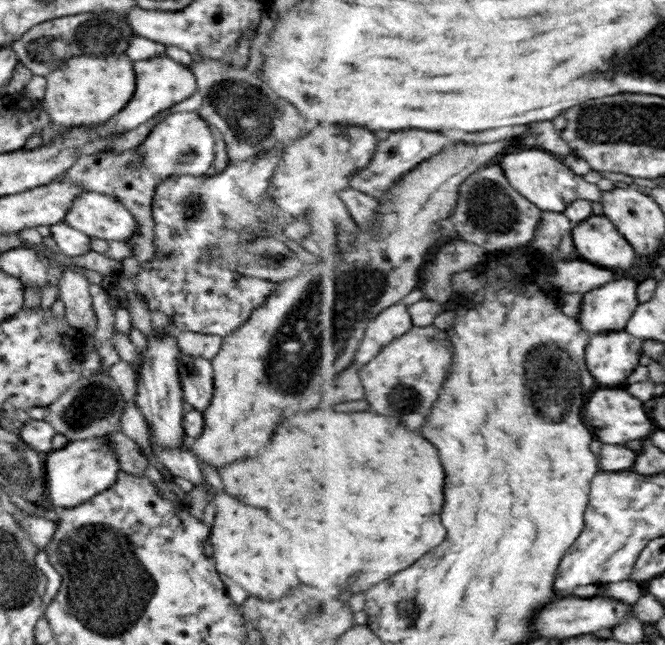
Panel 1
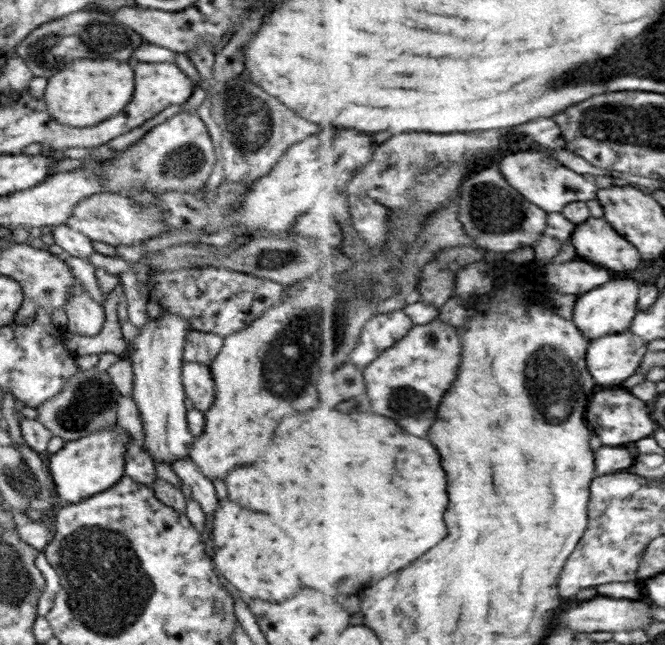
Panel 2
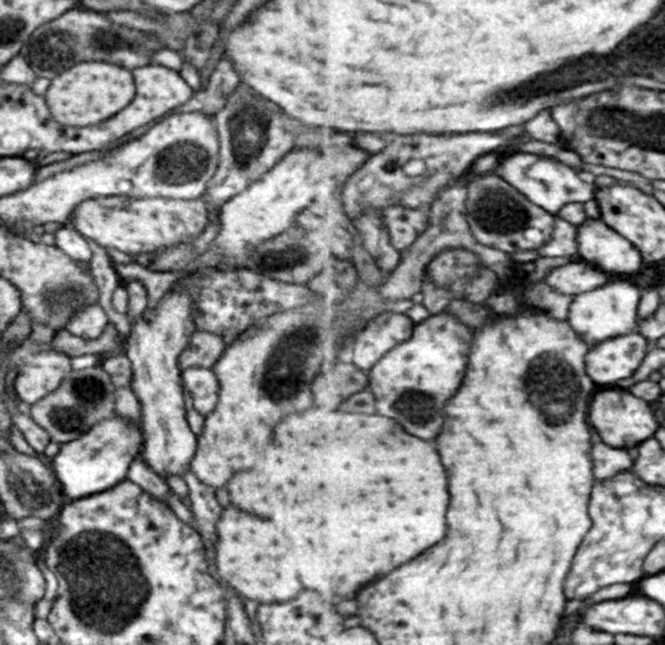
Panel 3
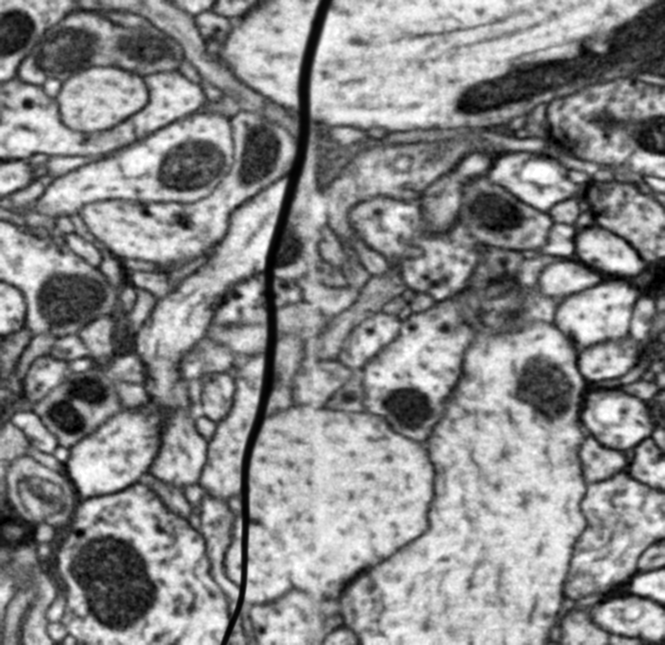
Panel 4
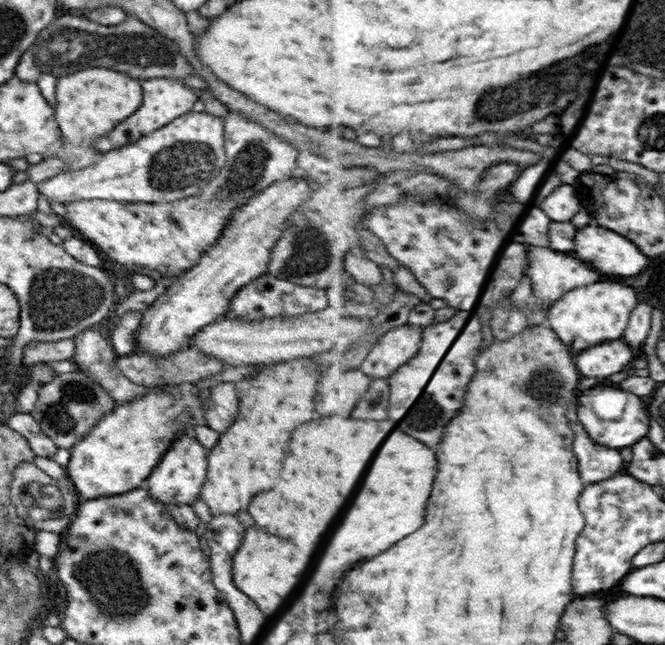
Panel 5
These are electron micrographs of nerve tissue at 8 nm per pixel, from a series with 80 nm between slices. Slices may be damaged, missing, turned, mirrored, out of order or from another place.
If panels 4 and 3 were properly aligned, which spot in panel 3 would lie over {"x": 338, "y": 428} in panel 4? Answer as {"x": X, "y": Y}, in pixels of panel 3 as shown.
{"x": 352, "y": 431}

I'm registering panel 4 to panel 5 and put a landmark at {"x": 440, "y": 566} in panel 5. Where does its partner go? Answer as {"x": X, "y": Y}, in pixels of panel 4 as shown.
{"x": 440, "y": 571}

